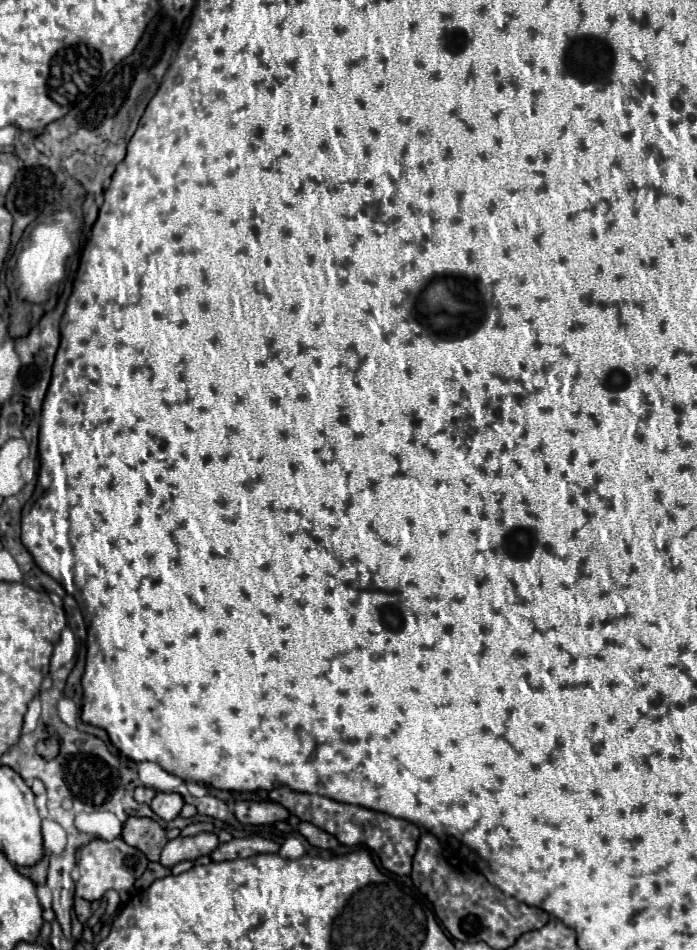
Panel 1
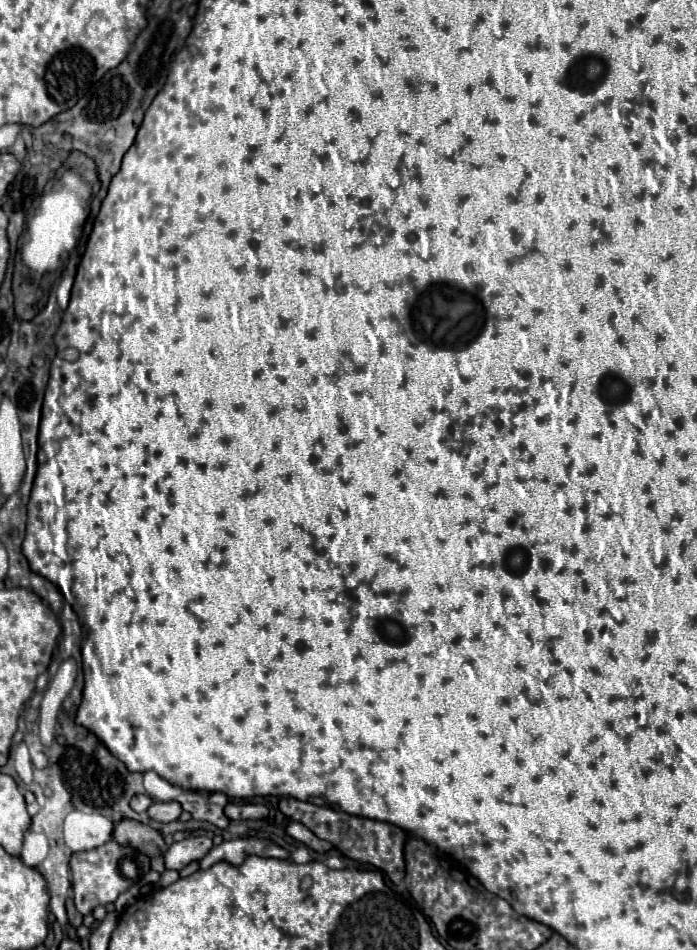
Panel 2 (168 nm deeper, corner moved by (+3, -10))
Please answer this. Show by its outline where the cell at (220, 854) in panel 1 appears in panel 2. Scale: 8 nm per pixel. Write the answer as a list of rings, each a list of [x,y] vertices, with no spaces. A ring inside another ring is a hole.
[[[237,838],[237,840],[225,840],[219,846],[213,846],[205,858],[201,858],[199,866],[201,870],[207,870],[209,866],[217,862],[231,862],[231,864],[241,864],[245,856],[257,854],[257,856],[269,856],[269,858],[289,858],[291,854],[277,846],[275,842],[267,842],[261,838]]]

